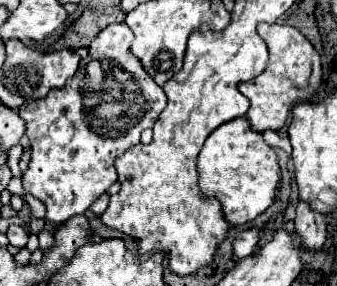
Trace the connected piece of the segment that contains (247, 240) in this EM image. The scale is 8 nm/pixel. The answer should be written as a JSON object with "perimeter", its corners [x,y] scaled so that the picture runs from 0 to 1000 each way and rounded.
{"perimeter":[[[736,797],[724,804],[700,846],[694,846],[694,902],[718,909],[730,895],[748,895],[760,881],[760,853],[766,853],[766,818],[772,804],[766,797]]]}

